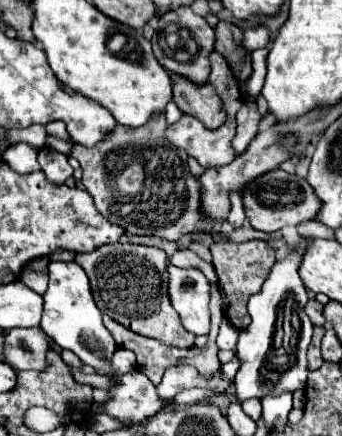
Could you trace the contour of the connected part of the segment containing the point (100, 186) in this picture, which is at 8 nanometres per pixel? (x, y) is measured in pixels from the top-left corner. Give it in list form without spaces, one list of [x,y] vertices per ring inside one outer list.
[[[158,114],[142,128],[114,126],[114,130],[94,148],[76,144],[72,156],[78,158],[84,170],[82,184],[92,194],[98,212],[130,234],[158,236],[166,240],[180,240],[192,232],[220,236],[224,224],[202,220],[202,184],[198,184],[198,178],[188,170],[188,154],[166,140],[166,126],[164,114]]]

